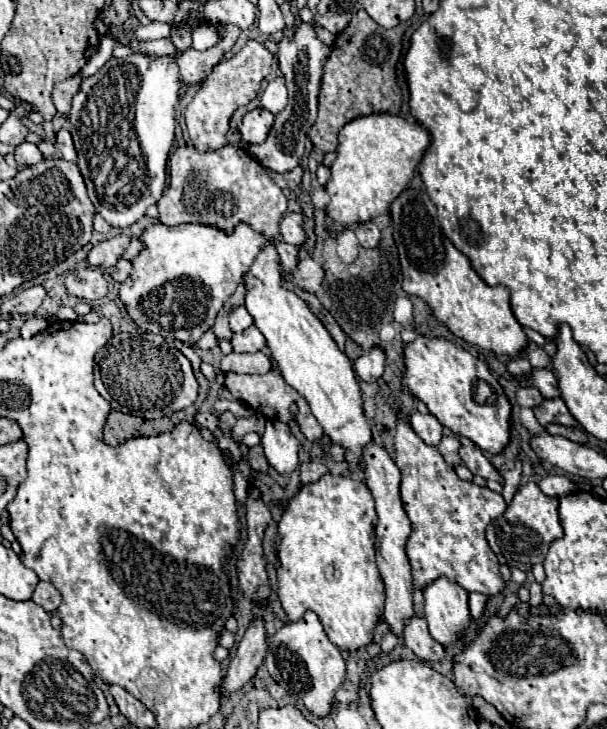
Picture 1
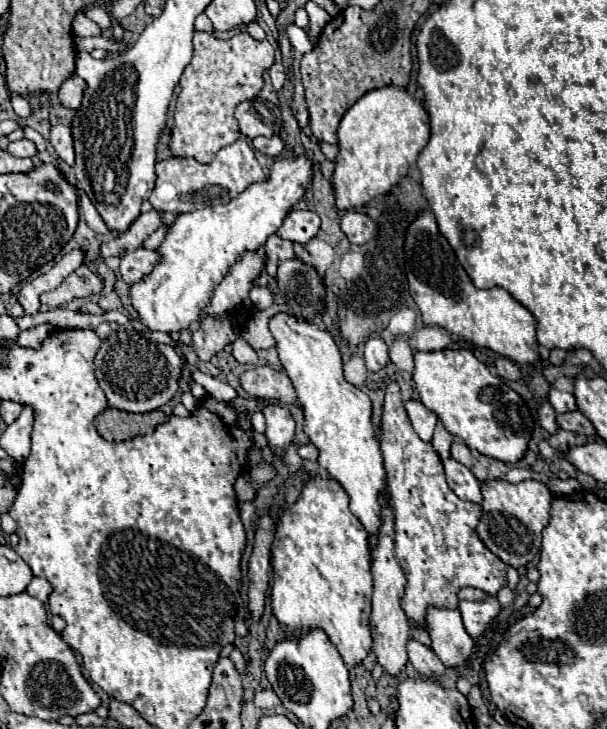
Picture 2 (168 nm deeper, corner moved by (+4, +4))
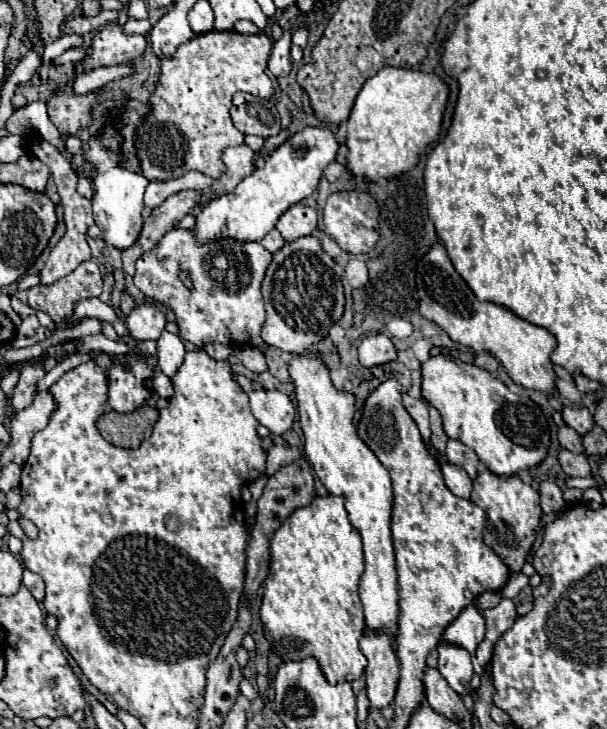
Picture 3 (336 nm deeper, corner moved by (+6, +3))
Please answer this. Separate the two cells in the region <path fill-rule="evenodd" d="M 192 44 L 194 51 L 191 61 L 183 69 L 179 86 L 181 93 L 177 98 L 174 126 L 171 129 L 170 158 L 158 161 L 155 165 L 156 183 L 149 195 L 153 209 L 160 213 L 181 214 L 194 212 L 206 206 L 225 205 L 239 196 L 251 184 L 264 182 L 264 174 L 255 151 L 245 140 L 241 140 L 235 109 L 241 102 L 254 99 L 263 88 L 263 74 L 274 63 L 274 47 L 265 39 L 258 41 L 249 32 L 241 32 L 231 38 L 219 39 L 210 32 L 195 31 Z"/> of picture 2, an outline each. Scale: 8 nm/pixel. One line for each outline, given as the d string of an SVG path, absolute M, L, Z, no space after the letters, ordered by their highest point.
M195 31L192 44L194 51L191 61L183 69L179 86L181 93L177 98L174 126L171 129L171 152L175 157L195 158L198 162L207 164L213 161L215 154L229 146L232 142L240 140L242 135L239 131L235 109L241 102L254 99L263 88L263 74L274 63L274 47L265 39L258 41L250 36L249 32L241 32L231 38L219 39L210 32Z
M241 139L221 148L213 157L213 161L207 164L198 162L195 158L171 155L170 158L158 161L155 172L155 188L148 200L157 212L173 214L194 212L206 206L225 205L239 196L240 192L247 190L251 184L258 184L267 179L255 158L253 147Z

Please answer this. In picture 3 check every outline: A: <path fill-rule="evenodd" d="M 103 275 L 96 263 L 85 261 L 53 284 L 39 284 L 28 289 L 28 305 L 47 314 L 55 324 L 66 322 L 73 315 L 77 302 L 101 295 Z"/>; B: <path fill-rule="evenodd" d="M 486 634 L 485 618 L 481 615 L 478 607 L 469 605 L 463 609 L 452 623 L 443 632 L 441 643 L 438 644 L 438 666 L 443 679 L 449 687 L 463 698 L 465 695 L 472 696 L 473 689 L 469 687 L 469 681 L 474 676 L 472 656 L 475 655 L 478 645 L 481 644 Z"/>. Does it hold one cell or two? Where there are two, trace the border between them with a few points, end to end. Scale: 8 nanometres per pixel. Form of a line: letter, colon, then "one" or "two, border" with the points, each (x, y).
A: one
B: two, border (441, 643), (447, 642), (460, 645), (471, 656)

